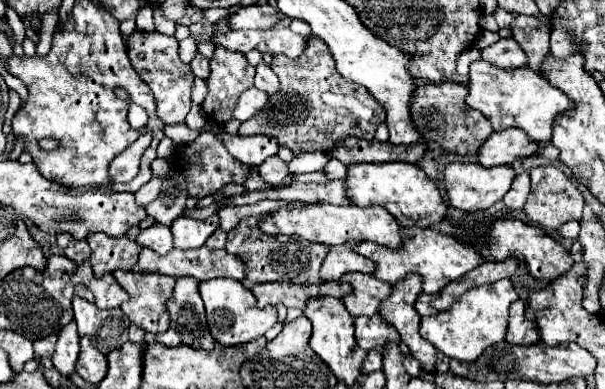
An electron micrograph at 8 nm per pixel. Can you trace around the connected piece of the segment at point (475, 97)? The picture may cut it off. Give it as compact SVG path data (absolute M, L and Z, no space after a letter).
M473 62L471 64L471 70L469 70L469 96L467 96L467 106L475 106L477 110L481 110L493 124L493 130L495 126L517 126L521 130L527 132L529 140L539 144L541 150L547 148L551 144L551 136L553 136L553 120L557 114L561 112L567 112L571 110L571 100L555 86L551 86L543 76L535 74L531 68L519 68L519 70L499 70L497 66L491 66L489 62Z

